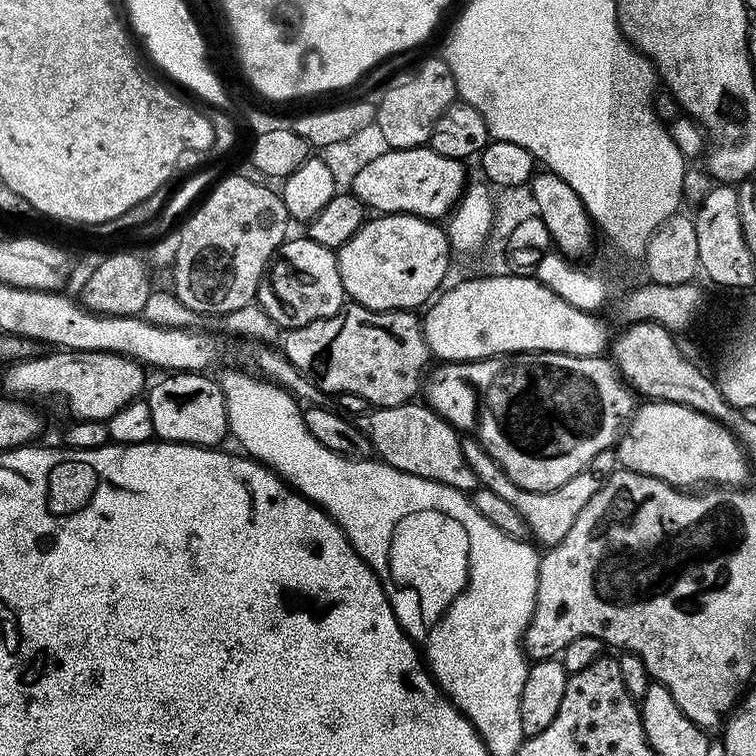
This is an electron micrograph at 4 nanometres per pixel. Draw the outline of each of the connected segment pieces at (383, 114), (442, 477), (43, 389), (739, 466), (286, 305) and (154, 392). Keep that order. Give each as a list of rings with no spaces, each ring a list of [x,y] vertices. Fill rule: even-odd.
[[[428,60],[409,80],[396,84],[384,92],[384,97],[379,98],[376,105],[375,123],[382,130],[389,148],[423,148],[431,141],[434,122],[446,114],[450,105],[457,103],[456,73],[453,65],[444,60]]]
[[[409,402],[393,408],[373,407],[365,416],[355,417],[356,426],[370,442],[373,453],[384,463],[414,474],[418,480],[433,480],[465,494],[471,494],[480,487],[474,470],[464,457],[461,433],[448,420],[441,418],[427,403]]]
[[[48,350],[43,354],[29,356],[26,360],[18,360],[7,365],[8,373],[4,376],[4,388],[9,397],[32,398],[28,396],[45,396],[48,400],[57,400],[68,407],[68,412],[76,420],[103,420],[107,422],[111,416],[118,414],[122,406],[137,399],[145,391],[145,365],[139,360],[131,360],[128,356],[119,356],[113,352],[78,352],[75,350]]]
[[[665,400],[644,402],[633,411],[615,452],[621,469],[653,476],[681,490],[693,486],[740,486],[750,467],[744,449],[729,428],[698,410]]]
[[[289,238],[282,246],[278,246],[256,291],[255,303],[280,330],[330,318],[346,304],[336,252],[311,238],[303,239]]]
[[[172,372],[164,374],[156,385],[149,387],[146,399],[150,406],[150,419],[154,421],[155,439],[169,444],[189,444],[199,448],[223,445],[229,435],[226,398],[219,379],[203,372]]]

